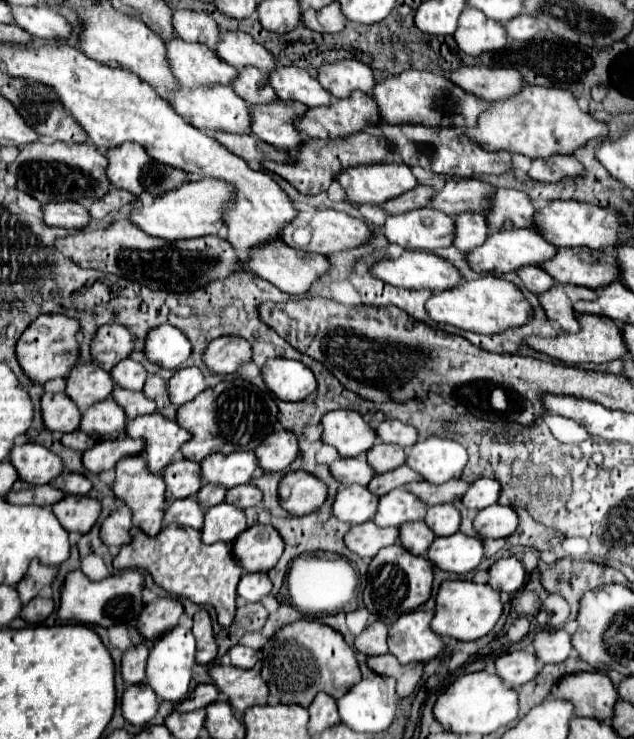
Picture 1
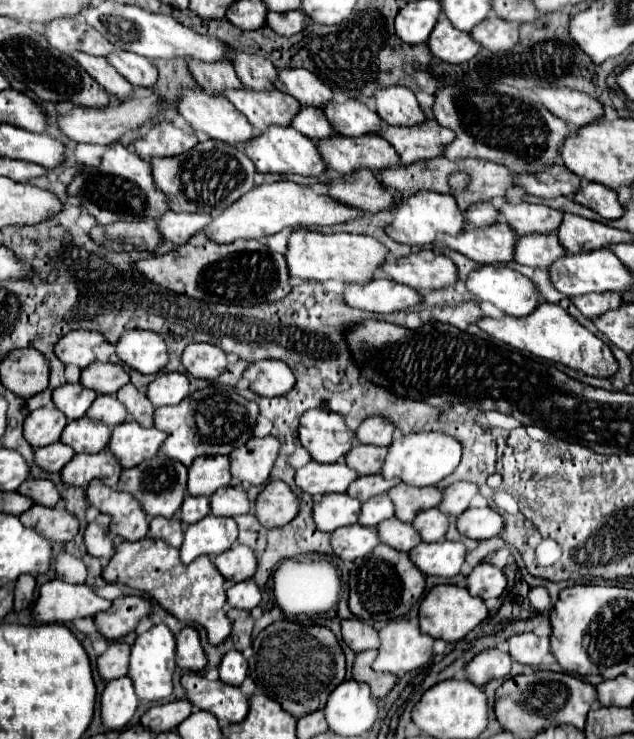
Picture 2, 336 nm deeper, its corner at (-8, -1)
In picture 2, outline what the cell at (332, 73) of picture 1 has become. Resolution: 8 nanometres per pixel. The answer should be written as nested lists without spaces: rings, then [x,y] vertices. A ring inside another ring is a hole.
[[[383,86],[375,94],[375,110],[383,122],[393,126],[415,126],[425,120],[413,92],[405,86]]]

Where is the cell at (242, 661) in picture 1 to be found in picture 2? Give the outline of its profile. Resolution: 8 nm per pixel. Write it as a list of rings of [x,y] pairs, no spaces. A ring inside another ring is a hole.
[[[231,650],[223,656],[221,660],[221,666],[219,666],[219,678],[231,686],[239,686],[245,676],[247,676],[247,670],[249,670],[249,664],[247,660],[243,658],[241,652],[237,650]]]

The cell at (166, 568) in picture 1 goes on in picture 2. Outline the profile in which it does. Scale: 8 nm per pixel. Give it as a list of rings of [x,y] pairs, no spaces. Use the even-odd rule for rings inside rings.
[[[121,536],[113,538],[115,556],[109,566],[103,570],[103,578],[113,584],[125,584],[129,588],[141,590],[155,598],[169,614],[187,624],[201,624],[207,628],[209,642],[221,644],[231,634],[231,622],[225,612],[225,578],[215,568],[209,556],[199,556],[189,566],[185,566],[179,558],[179,550],[169,546],[167,542],[155,538],[143,538],[137,542],[129,542]]]

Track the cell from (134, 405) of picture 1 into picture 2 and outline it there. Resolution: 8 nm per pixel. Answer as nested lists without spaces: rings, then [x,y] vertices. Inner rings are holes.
[[[115,394],[97,396],[95,402],[91,404],[91,408],[87,410],[87,416],[93,420],[103,420],[109,426],[117,426],[117,424],[123,424],[125,420],[129,420],[129,412],[125,410],[125,406],[121,402],[117,402]]]

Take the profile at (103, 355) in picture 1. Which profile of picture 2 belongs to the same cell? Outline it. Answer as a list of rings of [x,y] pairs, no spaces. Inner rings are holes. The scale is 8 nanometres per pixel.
[[[75,330],[65,334],[57,346],[55,354],[63,364],[75,364],[79,368],[87,368],[95,362],[95,348],[105,342],[105,336],[93,330]]]

